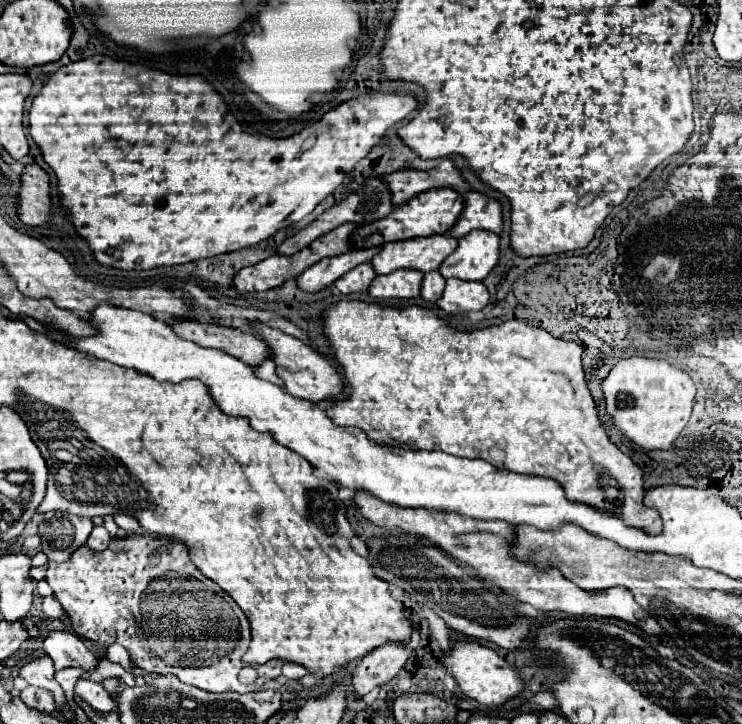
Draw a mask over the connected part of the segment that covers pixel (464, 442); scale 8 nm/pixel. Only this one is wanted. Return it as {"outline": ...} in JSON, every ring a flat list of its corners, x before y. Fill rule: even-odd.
{"outline":[[340,301,332,307,328,307,324,315,324,333,334,349,336,359,344,367,346,381,352,387,352,395,344,401,336,401,334,407,330,407,326,413,328,417,342,427,358,427,362,429,368,439,372,439,378,445,386,447,402,447,402,449,412,449,412,451,446,451,456,457,466,457,466,459,484,459,490,465,496,465,498,469,508,469,512,473,524,473,524,475,538,475,538,477,548,477,554,479,558,485,562,485,566,499,568,501,580,501,584,505,590,505,602,513,616,515,620,517,626,525,642,529,648,535,662,533,662,521,658,517,658,511,652,507,644,505,644,473,642,469,628,457,624,455,606,435,598,411,594,407,594,399,590,395,590,389,584,381,584,369,582,369,582,349,576,343,568,343,562,339,552,337,548,331,542,327,534,327,524,321,506,321,496,327,486,327,478,329,472,333,458,333,450,329,442,319,438,319,432,311,424,307,406,307,406,309,394,309,394,307,380,307,380,305,368,305,362,301],[600,479,610,479,610,483,600,483]]}

